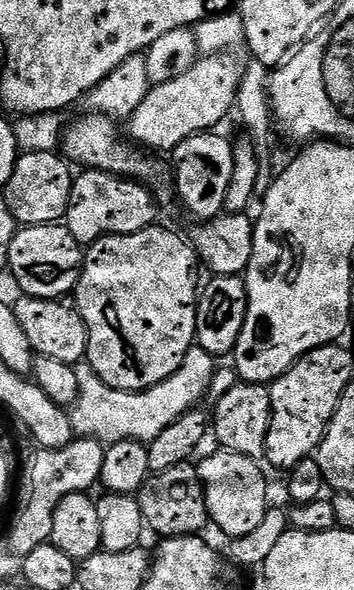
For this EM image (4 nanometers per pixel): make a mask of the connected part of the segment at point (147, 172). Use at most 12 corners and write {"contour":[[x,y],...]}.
{"contour":[[88,111],[63,134],[84,169],[133,178],[173,200],[167,160],[133,147],[107,114]]}

